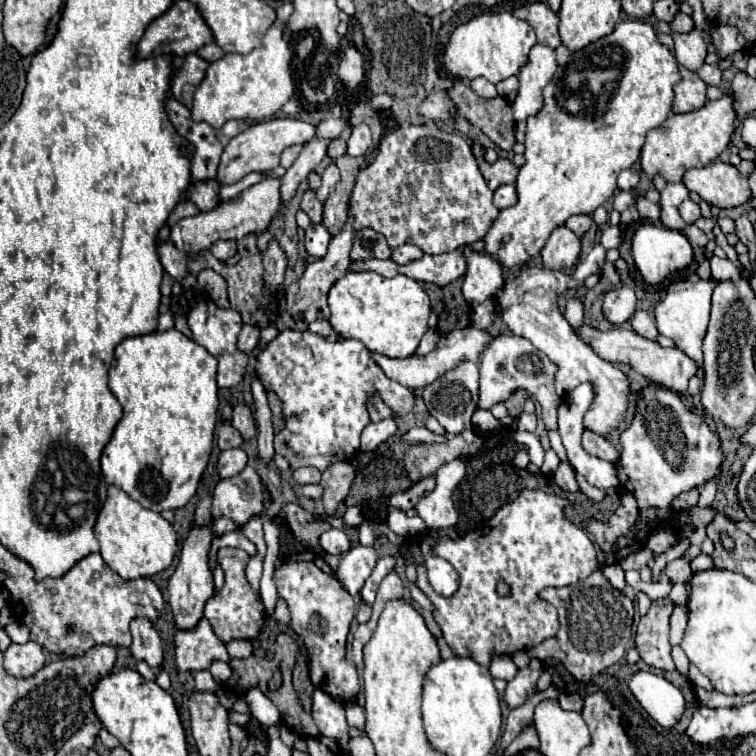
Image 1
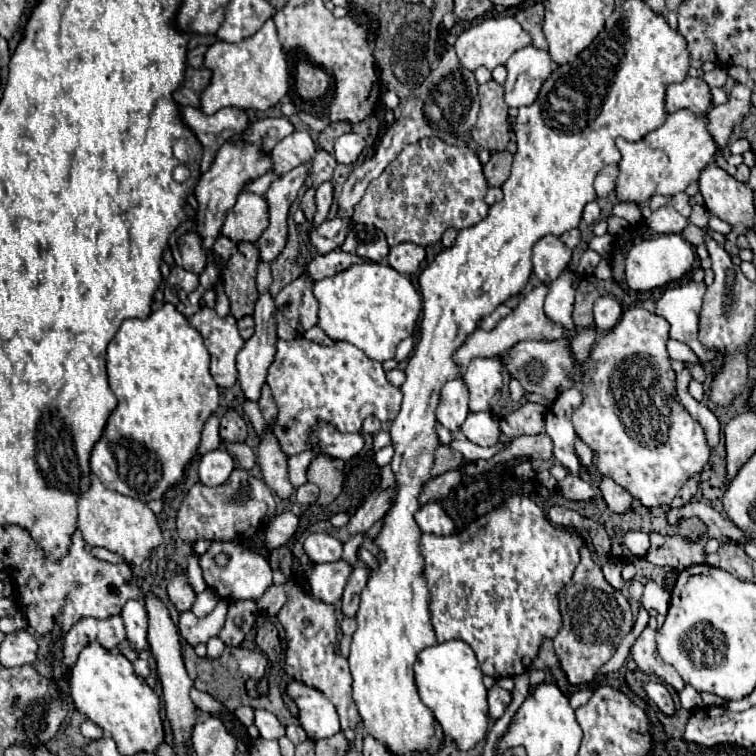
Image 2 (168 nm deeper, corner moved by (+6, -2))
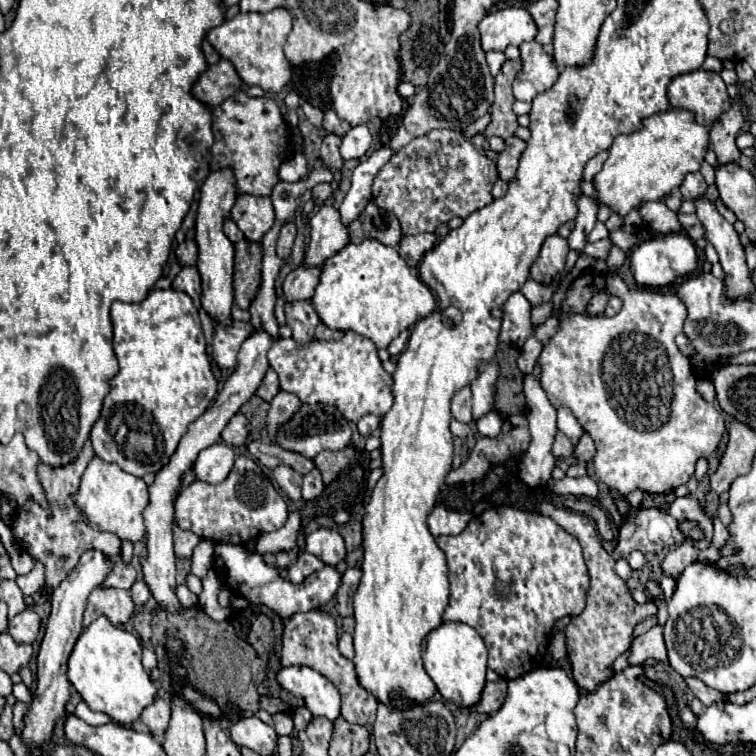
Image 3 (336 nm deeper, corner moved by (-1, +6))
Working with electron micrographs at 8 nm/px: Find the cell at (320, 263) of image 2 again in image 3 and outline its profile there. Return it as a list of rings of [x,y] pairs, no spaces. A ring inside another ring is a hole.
[[[316,266],[316,268],[296,268],[292,270],[284,284],[282,284],[282,290],[284,290],[284,298],[286,302],[300,302],[300,300],[308,300],[312,298],[314,294],[314,288],[318,284],[318,276],[320,276],[320,270],[322,266]]]

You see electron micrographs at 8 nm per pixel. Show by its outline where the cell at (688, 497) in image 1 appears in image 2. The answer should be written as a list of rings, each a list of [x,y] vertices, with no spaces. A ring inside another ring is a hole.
[[[695,478],[687,480],[687,482],[683,484],[683,488],[679,490],[679,494],[675,496],[675,500],[671,502],[671,506],[673,506],[673,508],[681,508],[681,506],[685,506],[685,504],[695,496],[697,488],[699,488],[699,484],[697,484],[697,480],[695,480]]]

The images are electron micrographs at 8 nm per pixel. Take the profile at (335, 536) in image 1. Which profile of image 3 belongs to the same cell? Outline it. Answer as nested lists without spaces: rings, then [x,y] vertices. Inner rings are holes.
[[[318,528],[316,532],[308,534],[306,538],[306,552],[314,554],[322,562],[336,566],[346,556],[344,540],[336,530],[330,528]]]

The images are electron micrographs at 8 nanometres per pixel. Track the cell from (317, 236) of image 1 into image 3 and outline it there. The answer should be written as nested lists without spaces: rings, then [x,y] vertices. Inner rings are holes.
[[[382,146],[370,158],[362,160],[362,164],[356,166],[356,170],[352,174],[350,192],[344,196],[344,202],[340,206],[340,214],[342,214],[344,224],[350,224],[352,220],[356,220],[360,216],[360,212],[364,210],[364,206],[370,202],[372,182],[374,182],[376,174],[380,172],[380,168],[390,160],[392,154],[394,154],[392,148]]]

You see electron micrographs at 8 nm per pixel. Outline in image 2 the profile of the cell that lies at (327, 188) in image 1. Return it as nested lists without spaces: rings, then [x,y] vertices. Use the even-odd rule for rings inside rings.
[[[323,182],[317,188],[317,194],[315,194],[317,212],[315,212],[315,218],[313,218],[313,226],[319,226],[321,222],[325,222],[329,206],[331,206],[331,200],[333,200],[333,184],[331,182]]]

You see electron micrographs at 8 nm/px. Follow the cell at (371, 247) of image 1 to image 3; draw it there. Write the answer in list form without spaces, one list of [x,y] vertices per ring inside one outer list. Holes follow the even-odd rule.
[[[370,202],[362,210],[360,218],[356,218],[350,224],[350,242],[360,244],[366,238],[374,238],[374,240],[380,240],[382,244],[396,248],[402,240],[398,218],[392,212],[380,210],[374,202]]]

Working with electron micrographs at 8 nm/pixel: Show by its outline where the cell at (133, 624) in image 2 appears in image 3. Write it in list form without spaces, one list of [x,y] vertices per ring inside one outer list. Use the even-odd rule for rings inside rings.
[[[136,580],[136,582],[132,584],[132,588],[130,588],[130,596],[132,596],[132,600],[134,600],[136,606],[144,606],[144,602],[146,602],[148,596],[150,596],[150,590],[148,590],[146,582],[144,582],[144,580]]]

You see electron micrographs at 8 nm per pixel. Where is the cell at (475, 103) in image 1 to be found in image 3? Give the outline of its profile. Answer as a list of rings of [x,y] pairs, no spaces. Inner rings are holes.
[[[506,60],[504,66],[500,68],[500,74],[496,76],[496,84],[494,84],[494,94],[496,100],[490,108],[492,114],[492,122],[488,124],[484,136],[500,136],[500,138],[510,138],[516,128],[518,128],[518,118],[512,112],[512,104],[514,104],[514,96],[512,96],[512,82],[516,78],[516,74],[520,72],[522,62],[518,60]]]

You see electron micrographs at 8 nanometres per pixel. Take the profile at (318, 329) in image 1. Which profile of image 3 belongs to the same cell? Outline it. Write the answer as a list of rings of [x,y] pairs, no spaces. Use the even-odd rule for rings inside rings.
[[[318,324],[318,328],[316,328],[316,338],[318,338],[318,340],[340,340],[340,338],[342,338],[342,332],[330,330],[328,326]]]

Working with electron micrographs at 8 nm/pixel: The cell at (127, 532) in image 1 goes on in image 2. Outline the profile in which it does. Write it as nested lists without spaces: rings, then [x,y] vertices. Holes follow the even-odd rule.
[[[91,474],[91,490],[79,498],[77,528],[89,546],[103,546],[109,552],[123,556],[123,560],[133,566],[141,566],[151,552],[165,542],[157,516],[147,504],[105,488],[95,474]]]

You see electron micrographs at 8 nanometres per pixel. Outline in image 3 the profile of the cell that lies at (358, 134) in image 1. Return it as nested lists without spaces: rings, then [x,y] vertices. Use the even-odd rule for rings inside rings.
[[[354,126],[346,136],[342,136],[340,154],[342,154],[344,160],[362,158],[362,156],[366,156],[370,142],[372,142],[370,130],[366,126]]]

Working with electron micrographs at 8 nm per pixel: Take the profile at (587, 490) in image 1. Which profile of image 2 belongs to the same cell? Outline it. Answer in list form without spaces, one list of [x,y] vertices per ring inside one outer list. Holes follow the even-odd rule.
[[[567,474],[567,478],[557,484],[557,488],[565,498],[571,500],[591,500],[595,496],[593,486],[575,474]]]

